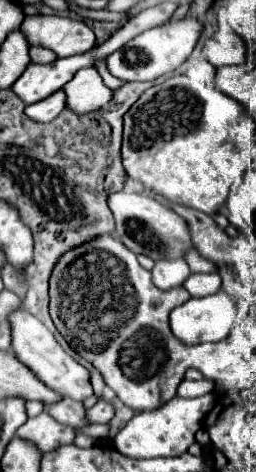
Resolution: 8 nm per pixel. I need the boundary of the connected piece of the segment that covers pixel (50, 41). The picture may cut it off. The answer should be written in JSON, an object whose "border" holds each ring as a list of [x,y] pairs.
{"border":[[[29,16],[29,20],[23,20],[21,30],[31,46],[49,48],[59,58],[85,54],[95,46],[93,30],[79,18]]]}

